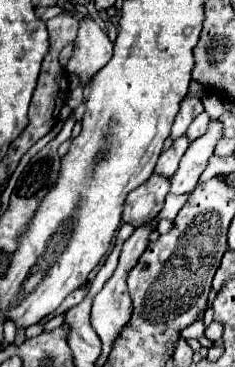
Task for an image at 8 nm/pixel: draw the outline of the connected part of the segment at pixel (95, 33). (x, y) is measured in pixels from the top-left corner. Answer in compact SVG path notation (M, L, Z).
M85 16L79 22L79 30L73 46L75 50L67 64L67 70L75 72L83 84L95 72L99 72L99 68L103 68L113 56L113 44L109 36L99 28L99 24L91 16Z

